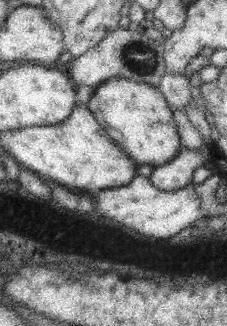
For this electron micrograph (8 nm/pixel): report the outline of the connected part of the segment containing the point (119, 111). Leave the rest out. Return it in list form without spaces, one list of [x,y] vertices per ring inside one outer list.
[[[111,77],[94,88],[86,105],[113,142],[134,160],[135,166],[161,166],[181,149],[173,110],[161,91],[153,85],[133,82],[125,77]]]

